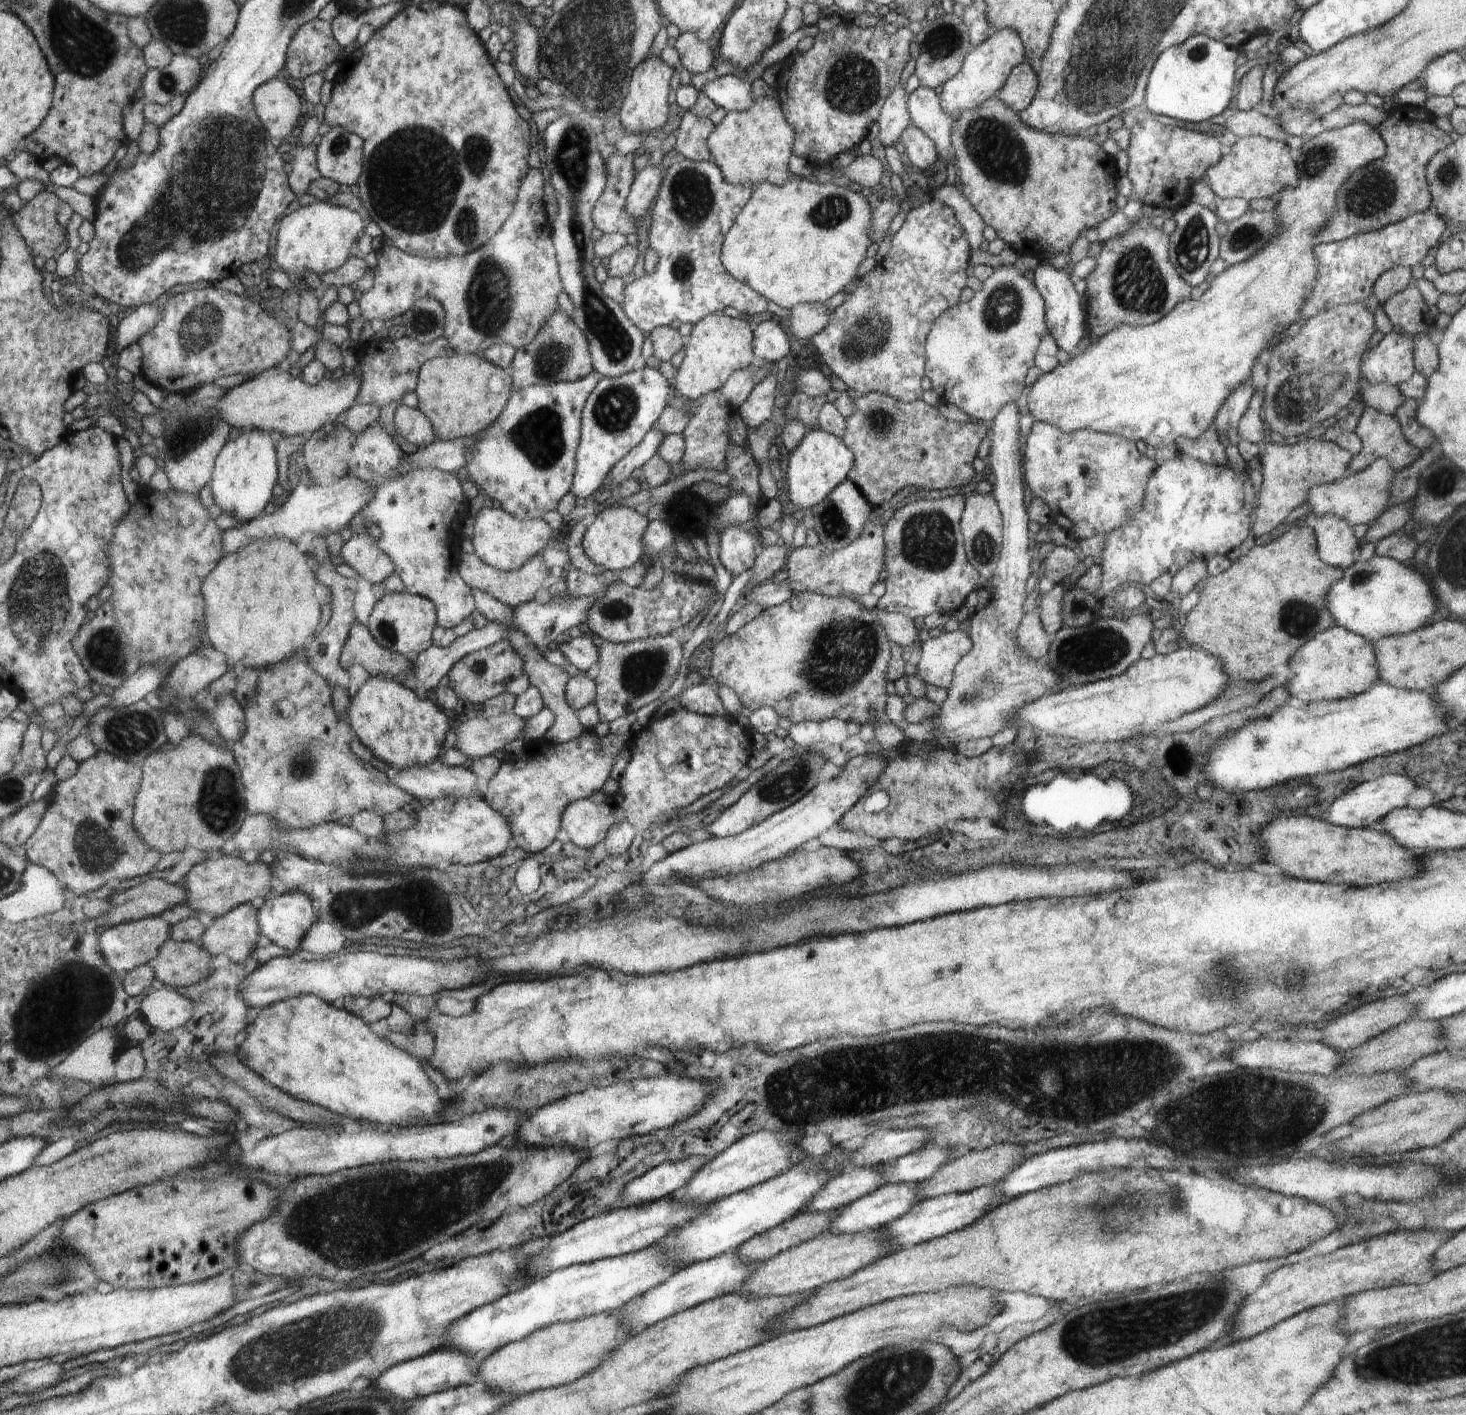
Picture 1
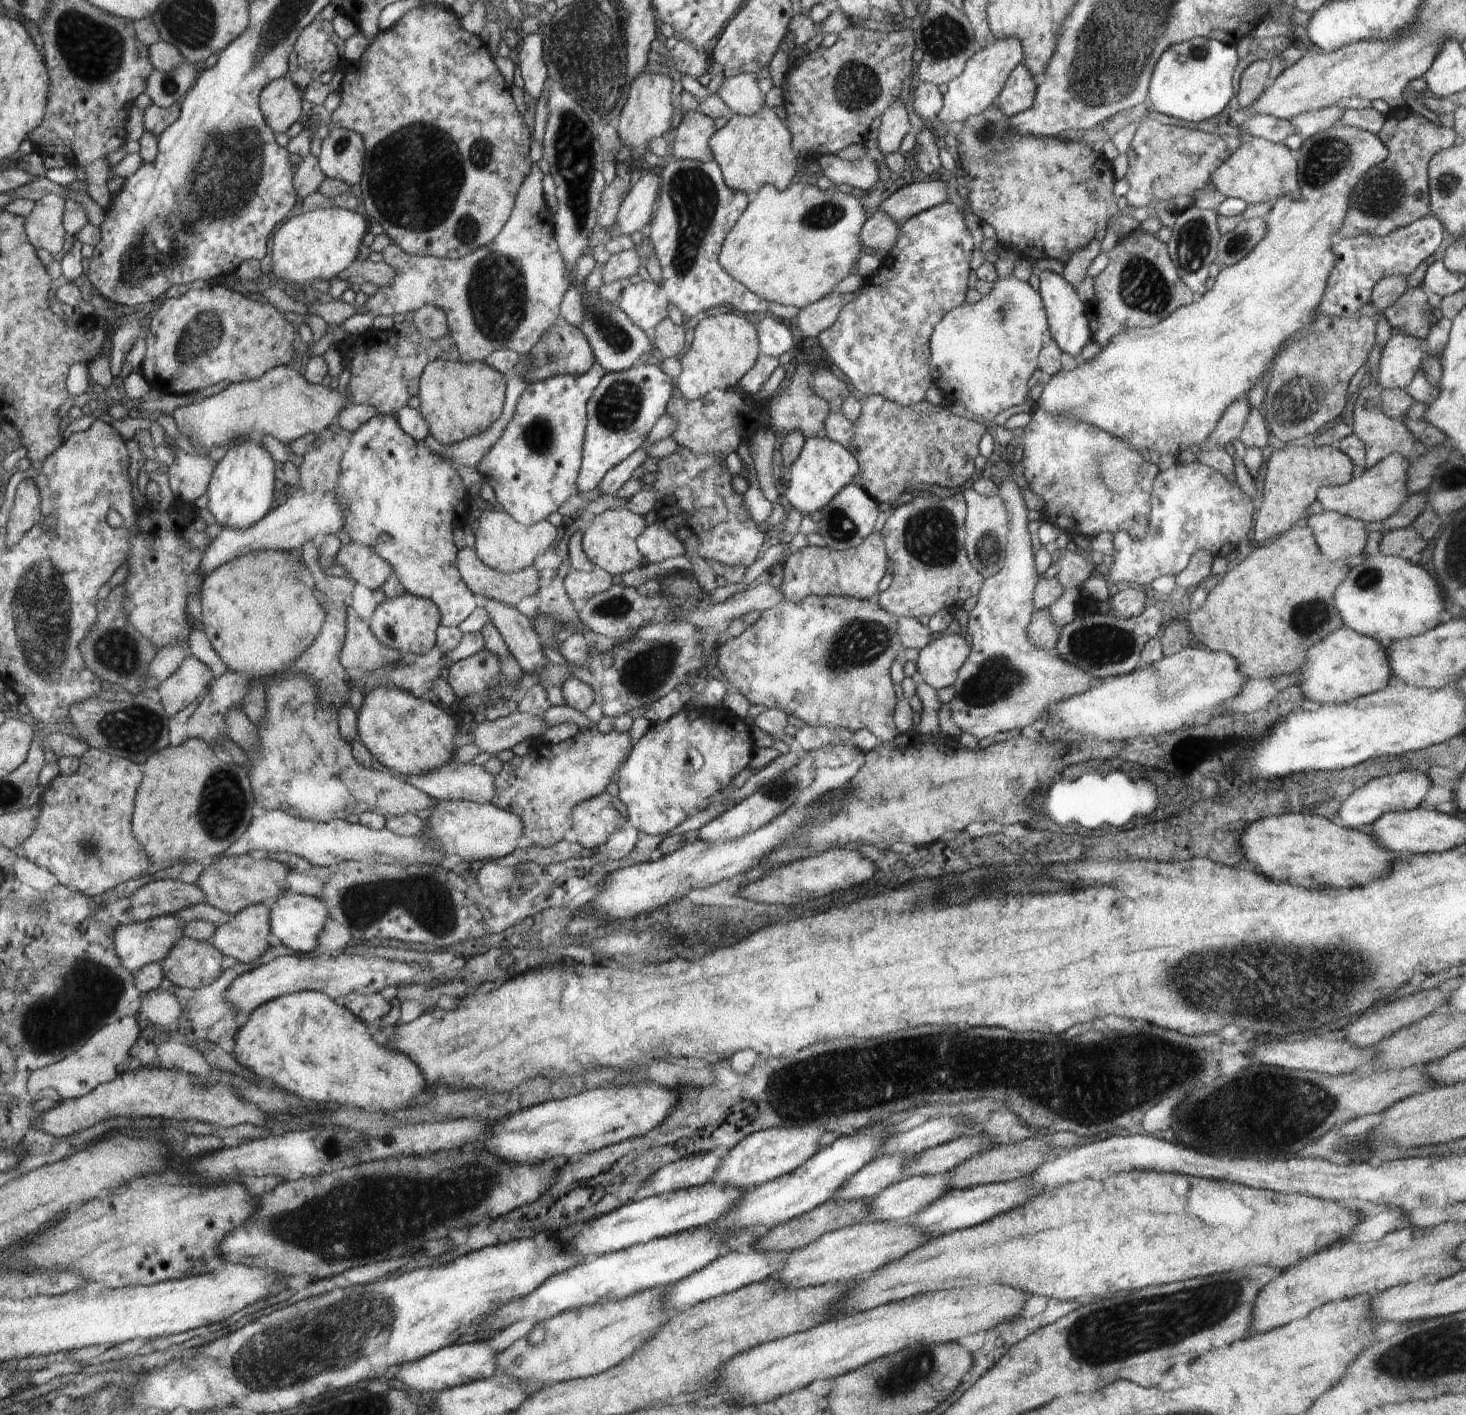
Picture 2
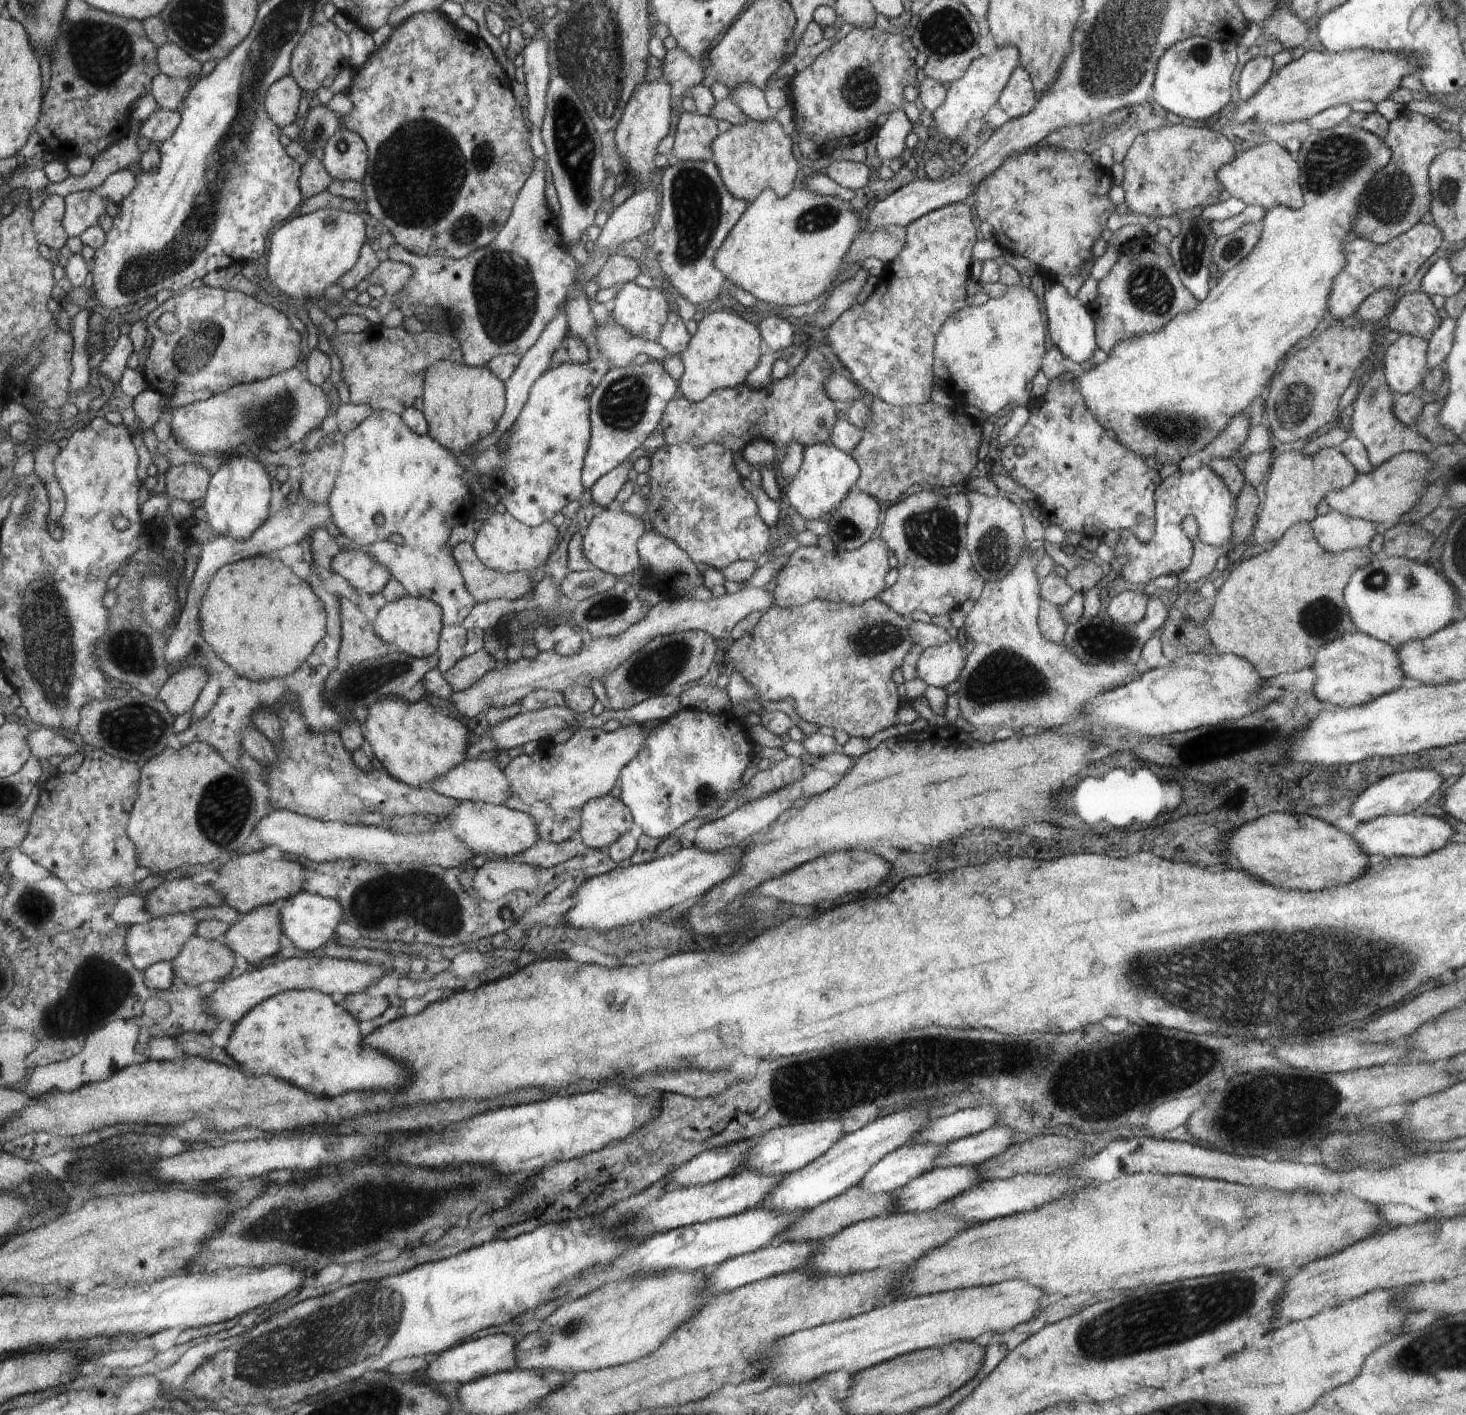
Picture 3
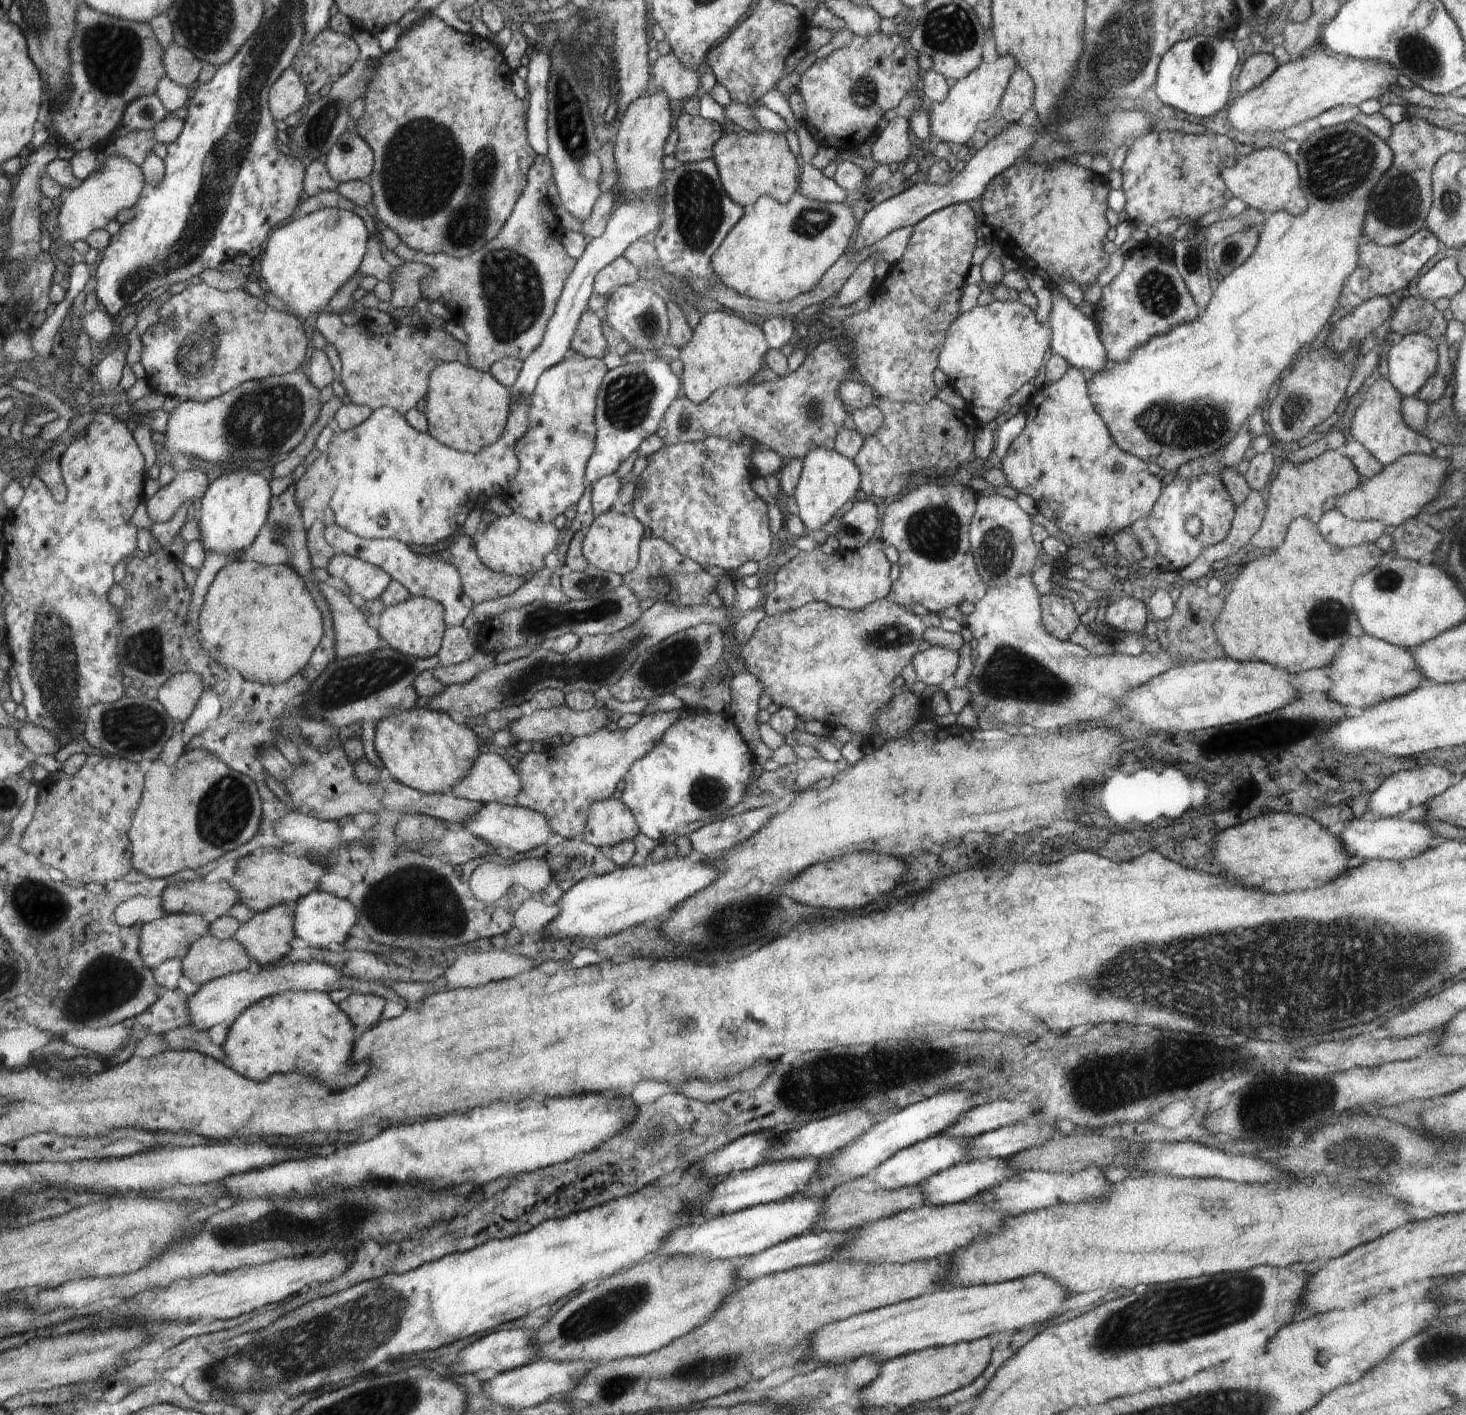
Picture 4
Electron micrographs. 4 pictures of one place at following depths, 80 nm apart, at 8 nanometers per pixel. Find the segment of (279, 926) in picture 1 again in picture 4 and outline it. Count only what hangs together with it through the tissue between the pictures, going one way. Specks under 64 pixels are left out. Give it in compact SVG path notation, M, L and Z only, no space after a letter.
M314 891L306 895L300 902L295 905L293 910L295 918L295 936L305 940L313 947L327 948L330 942L344 944L351 937L349 933L357 924L358 911L355 906L348 900L334 896L326 891Z

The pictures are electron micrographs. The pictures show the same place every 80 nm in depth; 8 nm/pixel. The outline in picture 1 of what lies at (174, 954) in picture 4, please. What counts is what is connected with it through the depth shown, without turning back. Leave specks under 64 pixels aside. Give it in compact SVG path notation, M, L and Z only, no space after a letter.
M147 917L120 924L116 927L106 928L100 934L100 948L103 948L104 956L108 964L112 964L114 972L122 975L132 971L134 968L148 965L159 955L159 949L163 947L172 935L172 925L166 920L158 917Z

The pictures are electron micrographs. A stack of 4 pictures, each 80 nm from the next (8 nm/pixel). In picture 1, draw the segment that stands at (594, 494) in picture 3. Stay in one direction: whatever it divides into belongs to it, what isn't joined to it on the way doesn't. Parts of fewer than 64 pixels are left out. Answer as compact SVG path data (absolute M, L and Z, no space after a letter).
M654 427L644 436L644 439L640 444L636 444L635 448L632 448L631 452L628 452L627 456L624 456L620 463L617 463L612 471L612 474L608 476L612 480L615 489L617 490L619 485L629 478L636 470L646 464L646 462L652 457L657 455L657 450L660 444L664 440L666 434L660 434L658 430L654 430Z

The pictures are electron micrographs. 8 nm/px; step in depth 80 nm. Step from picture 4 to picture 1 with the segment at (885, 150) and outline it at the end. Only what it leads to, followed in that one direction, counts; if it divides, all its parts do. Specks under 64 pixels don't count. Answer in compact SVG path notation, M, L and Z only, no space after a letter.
M896 84L883 105L879 121L879 138L884 147L895 146L898 138L902 138L903 133L907 131L908 124L910 124L910 120L908 120L909 111L906 110L904 88L900 84Z

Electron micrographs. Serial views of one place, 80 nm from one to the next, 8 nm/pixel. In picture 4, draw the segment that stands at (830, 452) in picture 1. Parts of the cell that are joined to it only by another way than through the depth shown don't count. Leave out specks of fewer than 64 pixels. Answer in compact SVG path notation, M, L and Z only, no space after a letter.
M820 448L810 449L803 458L802 470L794 494L798 508L796 514L802 519L806 532L823 530L826 522L838 512L846 502L854 502L858 492L860 474L858 468L848 457L834 450Z

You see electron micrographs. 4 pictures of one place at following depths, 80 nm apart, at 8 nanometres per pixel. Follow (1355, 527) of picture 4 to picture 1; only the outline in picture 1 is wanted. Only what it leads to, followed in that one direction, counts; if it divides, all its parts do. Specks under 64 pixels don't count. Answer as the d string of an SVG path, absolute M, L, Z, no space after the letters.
M1310 513L1306 526L1314 529L1317 536L1317 553L1325 563L1344 570L1354 564L1357 551L1361 546L1361 540L1356 537L1353 526L1348 521L1334 515L1320 515L1316 517Z

